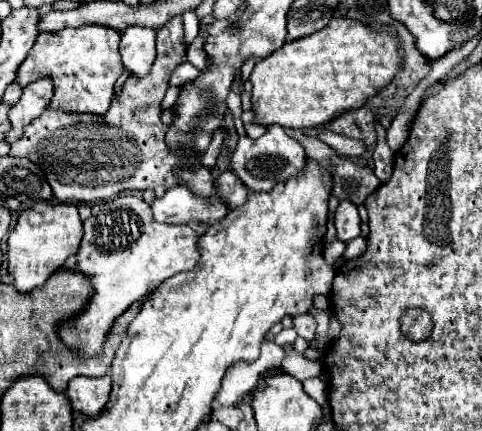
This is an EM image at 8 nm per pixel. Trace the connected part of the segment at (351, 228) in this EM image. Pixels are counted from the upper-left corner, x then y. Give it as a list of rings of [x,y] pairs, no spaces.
[[[344,200],[340,202],[336,214],[334,214],[334,226],[338,230],[338,240],[350,242],[352,238],[360,236],[360,214],[356,204]]]

